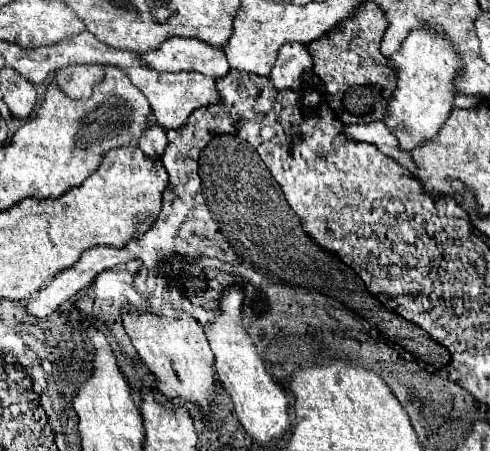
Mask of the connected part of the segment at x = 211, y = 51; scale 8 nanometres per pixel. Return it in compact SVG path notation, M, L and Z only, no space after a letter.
M169 38L159 50L141 54L155 70L163 72L201 72L209 78L219 78L229 72L229 62L223 48L215 48L197 38Z

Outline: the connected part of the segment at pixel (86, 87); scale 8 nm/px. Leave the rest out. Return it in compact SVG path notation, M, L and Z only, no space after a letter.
M67 66L61 72L55 72L57 86L71 98L89 98L91 88L103 78L103 66Z

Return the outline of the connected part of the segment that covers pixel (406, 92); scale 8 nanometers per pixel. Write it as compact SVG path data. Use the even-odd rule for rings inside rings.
M415 28L403 40L401 48L389 56L391 64L399 70L399 82L383 122L395 132L405 150L413 150L431 140L453 110L453 100L457 96L455 82L463 70L463 56L451 44L453 42L439 30Z

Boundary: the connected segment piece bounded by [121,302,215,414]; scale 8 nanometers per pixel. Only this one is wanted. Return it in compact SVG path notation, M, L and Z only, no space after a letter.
M163 302L163 314L139 308L123 312L121 318L139 358L157 376L157 386L165 398L197 402L201 404L203 414L209 414L215 398L215 366L203 326L195 318L175 318L175 308L169 302Z

